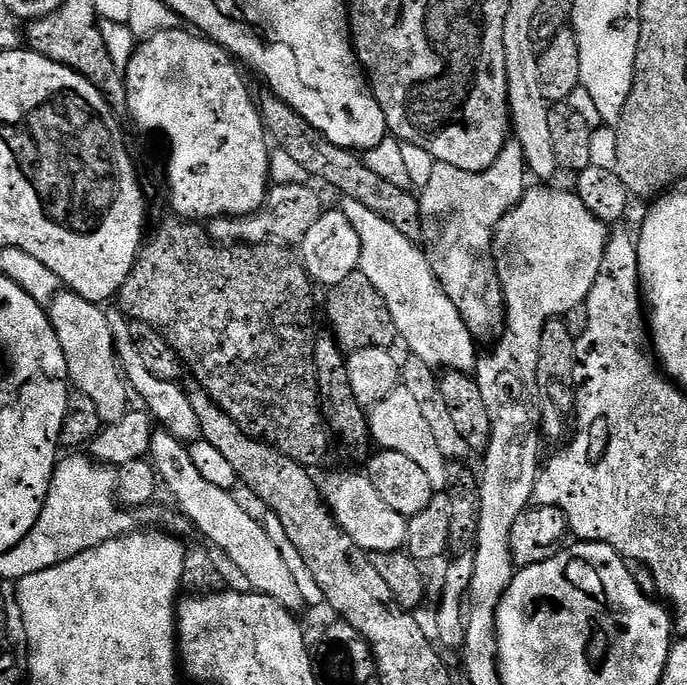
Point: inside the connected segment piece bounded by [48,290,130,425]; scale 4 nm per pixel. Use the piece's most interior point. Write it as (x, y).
(82, 330)

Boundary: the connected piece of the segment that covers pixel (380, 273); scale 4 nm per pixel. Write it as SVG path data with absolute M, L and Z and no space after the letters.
M345 197L341 201L340 209L350 220L350 224L354 226L354 230L361 240L359 269L383 298L385 308L391 314L392 324L401 341L404 340L413 351L412 354L417 359L426 362L428 367L433 370L475 371L480 356L476 354L476 344L468 328L470 327L469 323L462 318L461 312L450 301L444 288L437 281L433 274L432 264L428 261L427 253L421 247L417 245L415 247L415 241L411 237L402 234L392 223L388 223L380 215L374 214L360 202Z

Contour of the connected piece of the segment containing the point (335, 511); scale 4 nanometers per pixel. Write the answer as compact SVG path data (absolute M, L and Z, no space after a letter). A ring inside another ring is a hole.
M332 472L318 476L316 481L321 499L328 505L329 512L359 548L371 554L396 552L405 547L409 524L407 519L383 502L366 474Z

